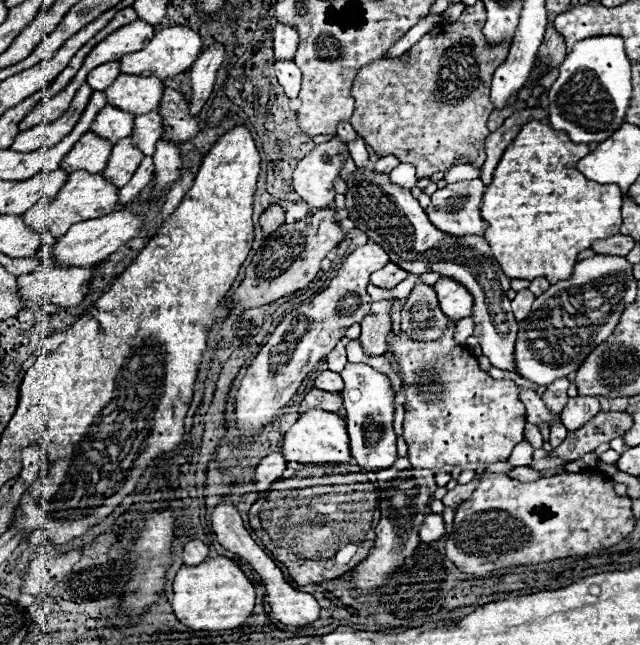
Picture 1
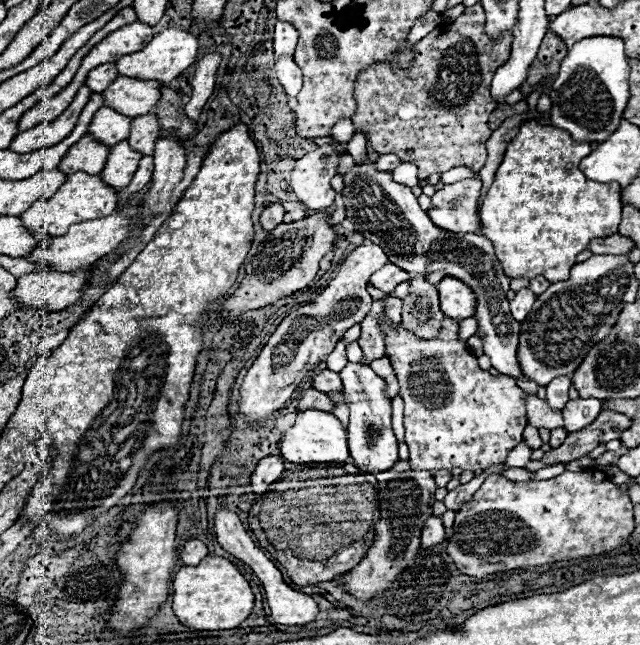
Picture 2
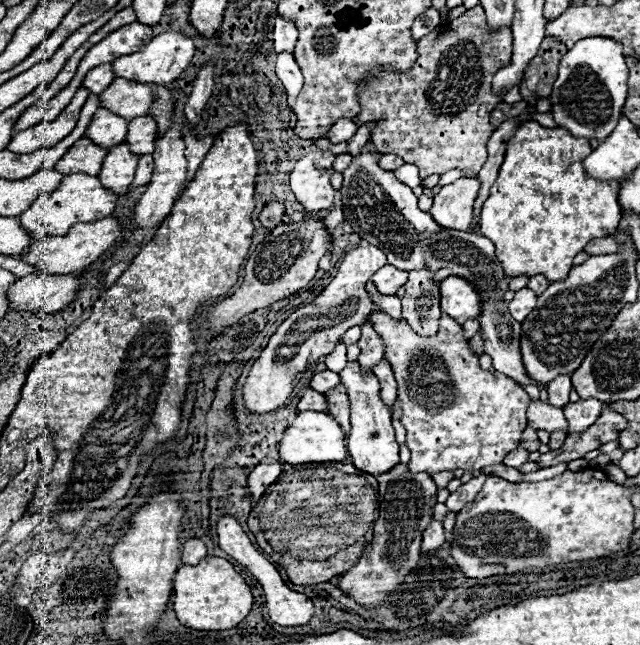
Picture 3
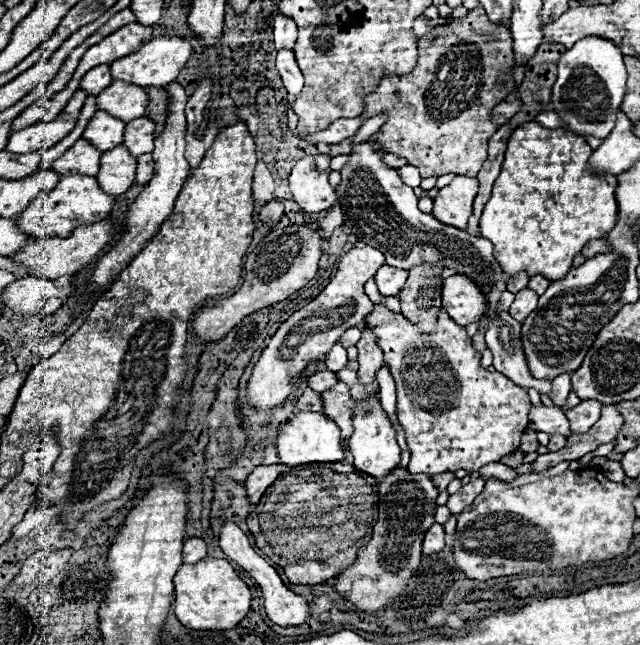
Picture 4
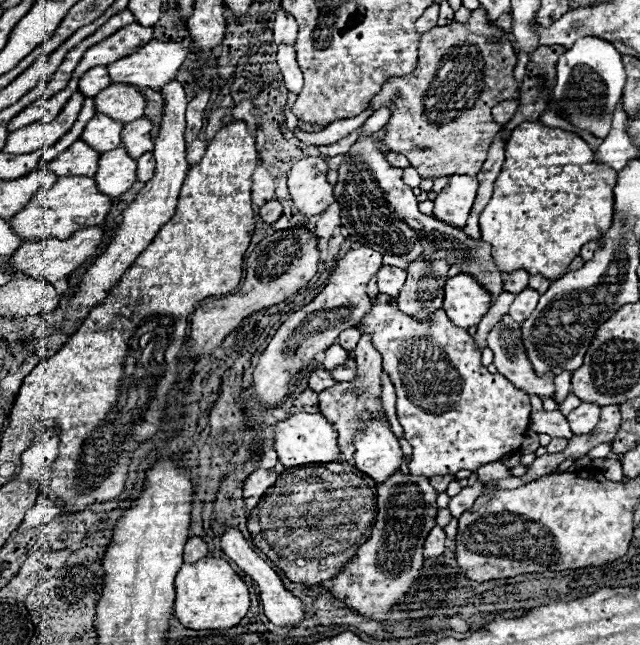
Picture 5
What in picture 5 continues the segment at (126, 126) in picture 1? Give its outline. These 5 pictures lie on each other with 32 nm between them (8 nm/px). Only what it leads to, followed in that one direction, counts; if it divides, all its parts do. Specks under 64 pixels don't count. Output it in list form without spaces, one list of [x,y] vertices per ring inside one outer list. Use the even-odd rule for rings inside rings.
[[[96,114],[84,128],[80,140],[88,142],[96,152],[114,150],[122,142],[122,128],[124,128],[122,122],[116,122],[106,114]]]

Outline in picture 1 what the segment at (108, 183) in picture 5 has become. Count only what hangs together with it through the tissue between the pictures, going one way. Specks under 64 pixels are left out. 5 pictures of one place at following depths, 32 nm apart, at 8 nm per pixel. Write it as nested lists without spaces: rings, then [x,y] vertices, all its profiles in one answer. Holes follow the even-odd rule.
[[[122,138],[114,144],[112,148],[112,156],[108,160],[108,166],[104,168],[104,176],[116,186],[122,188],[130,178],[132,172],[136,172],[136,168],[140,166],[140,160],[144,158],[144,154],[134,146],[132,138]]]

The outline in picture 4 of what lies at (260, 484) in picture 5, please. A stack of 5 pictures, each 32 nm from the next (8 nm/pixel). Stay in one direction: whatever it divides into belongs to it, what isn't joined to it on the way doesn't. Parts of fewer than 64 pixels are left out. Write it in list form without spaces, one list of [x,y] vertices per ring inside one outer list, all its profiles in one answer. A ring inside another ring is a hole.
[[[274,464],[274,466],[256,466],[254,468],[254,472],[246,480],[246,494],[248,494],[252,506],[260,502],[266,488],[272,486],[278,476],[280,476],[278,464]]]

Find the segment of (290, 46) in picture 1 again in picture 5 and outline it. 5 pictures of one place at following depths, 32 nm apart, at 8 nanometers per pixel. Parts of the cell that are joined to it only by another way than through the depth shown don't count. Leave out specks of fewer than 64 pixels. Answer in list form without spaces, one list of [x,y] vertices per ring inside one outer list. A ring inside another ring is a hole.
[[[284,10],[276,12],[274,20],[274,42],[276,44],[294,44],[296,42],[298,24],[292,16],[288,16]]]

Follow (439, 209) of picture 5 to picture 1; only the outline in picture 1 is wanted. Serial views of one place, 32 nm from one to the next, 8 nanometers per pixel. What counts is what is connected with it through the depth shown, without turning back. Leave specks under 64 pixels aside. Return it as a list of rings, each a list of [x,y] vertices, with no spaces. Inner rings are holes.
[[[480,178],[476,180],[460,180],[454,184],[448,184],[444,188],[438,188],[430,198],[430,206],[426,208],[426,214],[430,222],[440,228],[440,232],[448,232],[450,236],[484,236],[488,222],[480,216],[480,202],[486,186]]]

